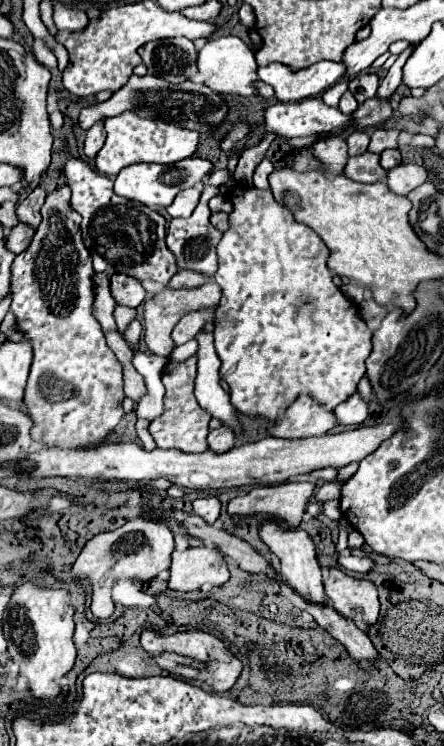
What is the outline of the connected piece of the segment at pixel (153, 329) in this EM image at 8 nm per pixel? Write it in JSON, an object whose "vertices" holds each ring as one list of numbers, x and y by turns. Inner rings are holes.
{"vertices":[[215,282,203,284,199,288,189,288,189,290,187,288,181,288,181,290,165,288,165,290,161,290,155,298,151,298,151,300,145,302,145,314,143,314,143,328,145,328,145,332,143,332,143,338,145,338,147,348,153,354,157,354,157,356,167,356,175,348,175,344,171,340,171,330,175,328,177,320,185,312,219,304,219,298,221,298,221,288,217,288]]}

